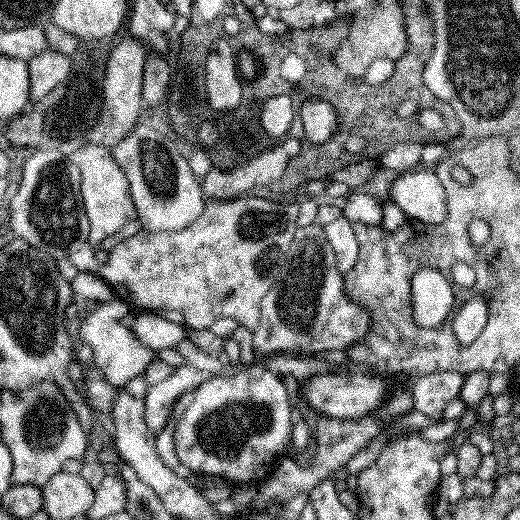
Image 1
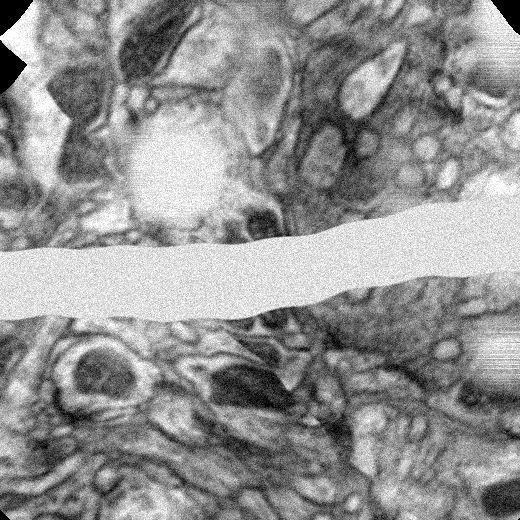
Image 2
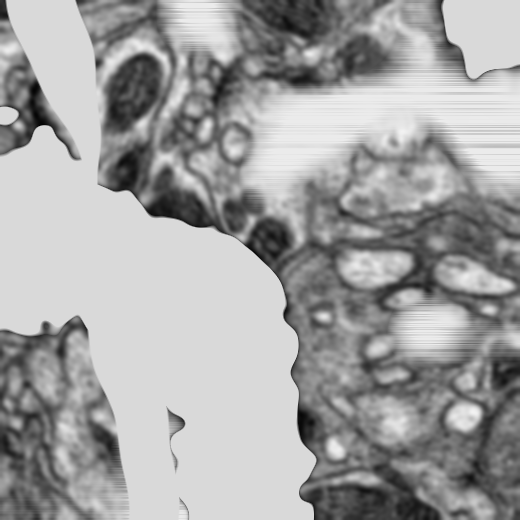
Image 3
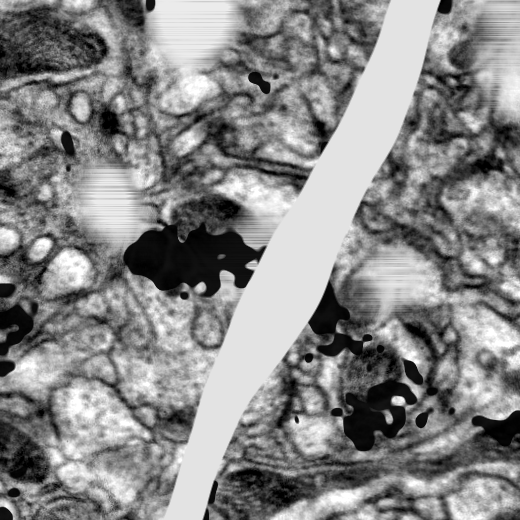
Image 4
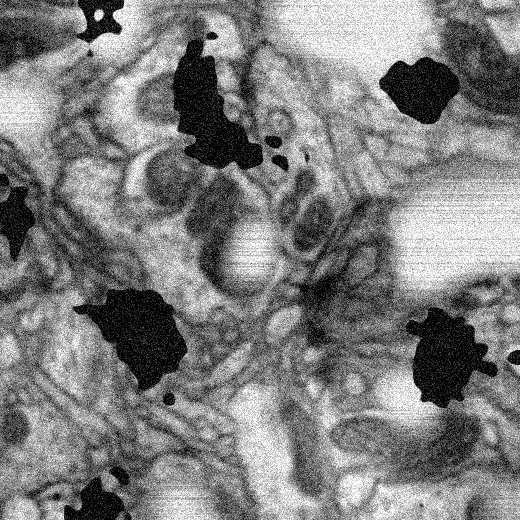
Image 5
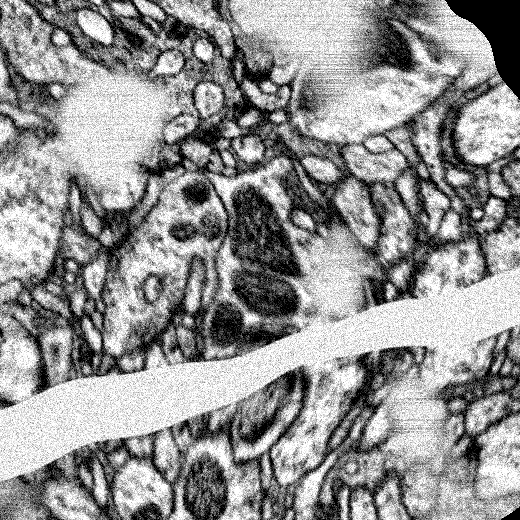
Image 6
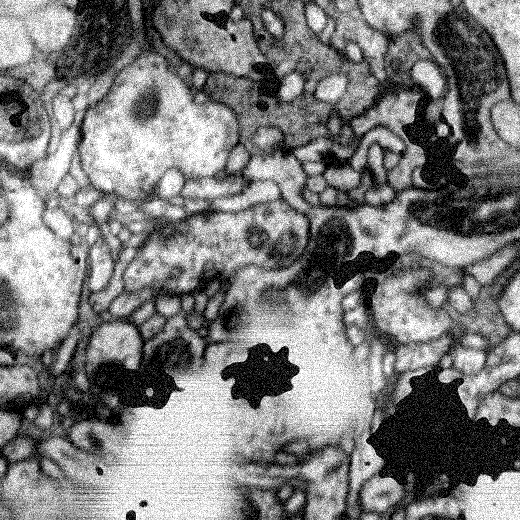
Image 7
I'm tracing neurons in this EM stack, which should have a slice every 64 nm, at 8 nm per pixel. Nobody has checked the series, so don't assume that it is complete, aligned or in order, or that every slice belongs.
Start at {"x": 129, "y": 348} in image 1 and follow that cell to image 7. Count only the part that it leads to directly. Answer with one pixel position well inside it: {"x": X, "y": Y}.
{"x": 115, "y": 351}

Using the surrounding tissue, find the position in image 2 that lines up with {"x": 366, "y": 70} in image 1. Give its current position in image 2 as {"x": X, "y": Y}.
{"x": 477, "y": 296}

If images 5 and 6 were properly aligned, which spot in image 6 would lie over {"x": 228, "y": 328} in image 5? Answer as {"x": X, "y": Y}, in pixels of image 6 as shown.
{"x": 290, "y": 195}

